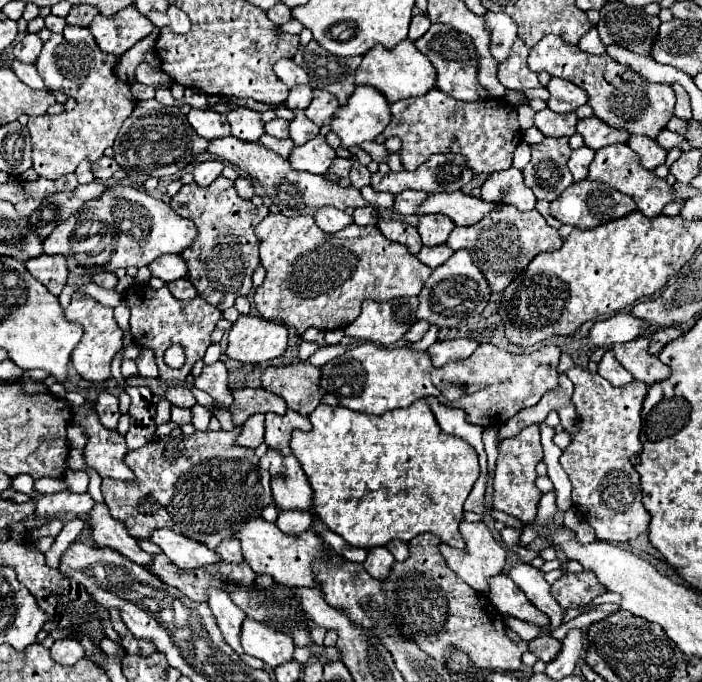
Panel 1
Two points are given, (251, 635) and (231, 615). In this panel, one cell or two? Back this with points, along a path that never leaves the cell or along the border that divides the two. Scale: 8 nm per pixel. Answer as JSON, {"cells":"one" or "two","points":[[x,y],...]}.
{"cells":"two","points":[[247,618],[245,618],[244,622],[242,623],[240,639],[244,651],[251,656]]}

